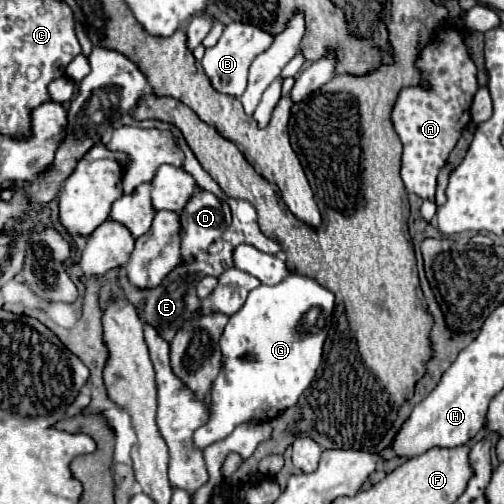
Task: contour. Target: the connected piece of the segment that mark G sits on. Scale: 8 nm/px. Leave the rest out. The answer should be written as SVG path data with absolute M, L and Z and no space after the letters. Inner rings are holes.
M290 273L282 283L278 285L260 285L254 291L250 291L244 307L234 313L220 337L220 349L222 349L222 371L216 377L212 391L210 391L210 417L208 421L194 431L194 447L206 449L208 445L226 439L236 425L248 421L248 419L260 419L260 421L270 421L274 419L280 411L296 405L298 397L308 389L312 383L316 369L322 359L322 345L326 339L326 321L330 321L334 309L334 295L324 289L320 283L316 283L310 277ZM312 309L320 309L320 319L316 327L320 327L316 333L302 333L300 331L300 321L304 315Z

